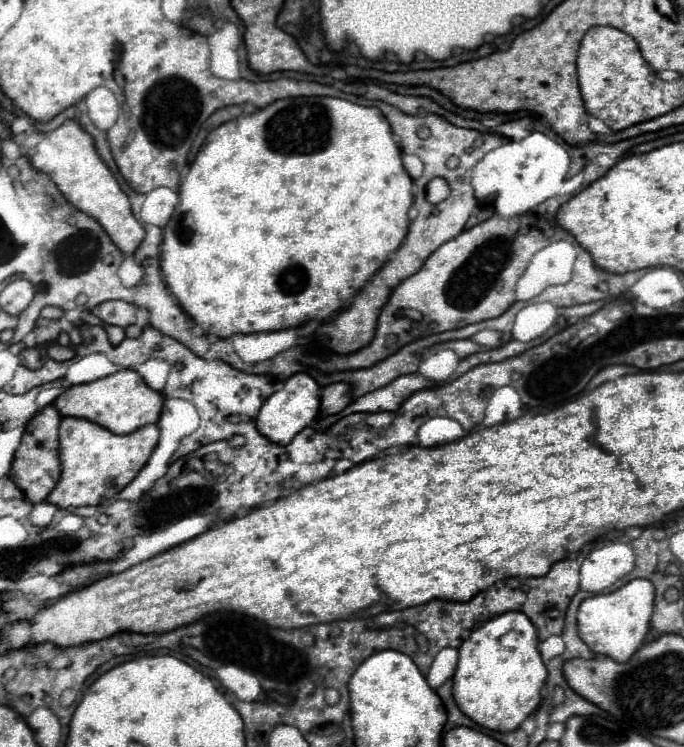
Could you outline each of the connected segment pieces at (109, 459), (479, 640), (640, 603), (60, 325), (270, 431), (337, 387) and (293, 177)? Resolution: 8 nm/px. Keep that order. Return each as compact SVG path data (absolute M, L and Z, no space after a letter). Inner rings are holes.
M62 417L60 423L60 461L62 475L48 495L48 501L60 509L100 505L120 493L150 459L160 431L156 425L144 425L128 435L116 435L106 427L78 417Z
M508 611L502 613L490 621L486 621L482 627L474 629L470 637L460 645L460 657L458 667L452 678L452 693L460 711L468 715L478 725L490 729L490 731L514 731L520 727L520 723L536 711L540 705L540 691L546 683L548 671L542 663L540 651L538 651L538 635L530 619L522 615L522 611Z
M632 579L620 589L604 595L592 595L580 603L578 635L596 653L612 657L614 661L628 661L644 643L650 629L650 615L654 609L654 585L648 579Z
M38 319L36 327L34 327L34 335L36 335L36 343L38 345L48 345L52 341L58 339L60 331L70 331L70 323L66 319L60 321L50 321L50 319Z
M296 373L286 379L286 383L280 391L272 393L266 399L266 403L260 409L256 425L270 441L286 445L294 439L294 435L298 431L302 431L304 427L308 427L314 421L318 411L320 411L320 385L308 373Z
M332 383L322 389L322 413L336 415L352 401L350 383Z
M296 97L296 101L278 99L252 115L242 115L238 119L222 123L220 127L208 133L202 149L190 165L186 179L180 183L178 193L180 203L170 223L164 227L162 275L168 289L178 297L186 315L192 317L194 323L200 325L208 335L216 335L220 339L230 337L234 333L278 331L288 327L300 327L314 319L328 319L348 299L352 299L360 291L360 287L384 265L388 255L400 247L410 225L408 209L414 203L412 177L406 173L402 165L402 151L392 139L390 123L382 115L382 111L378 111L378 107L364 107L338 97Z

